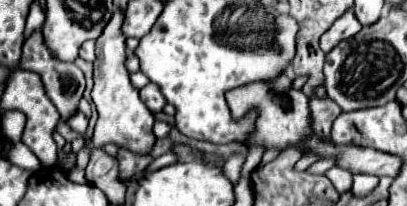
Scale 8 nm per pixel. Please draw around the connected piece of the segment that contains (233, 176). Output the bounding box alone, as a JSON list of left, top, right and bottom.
[224,152,246,184]

